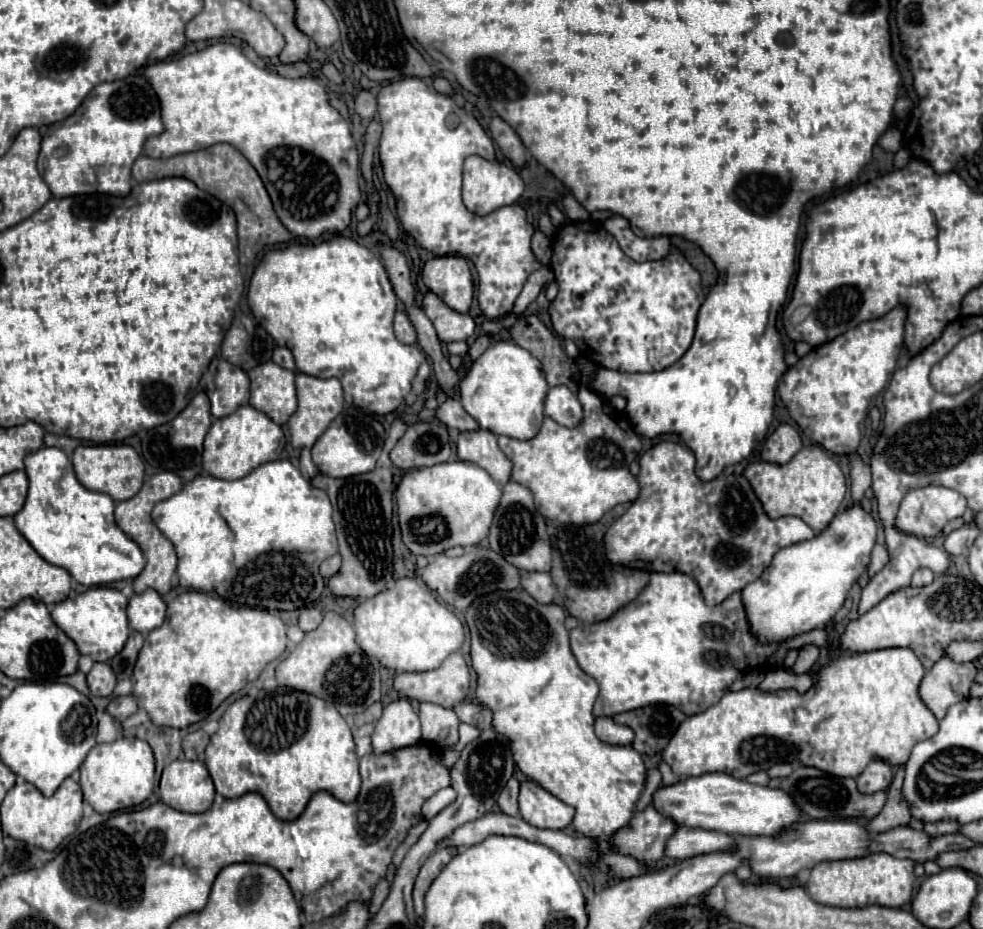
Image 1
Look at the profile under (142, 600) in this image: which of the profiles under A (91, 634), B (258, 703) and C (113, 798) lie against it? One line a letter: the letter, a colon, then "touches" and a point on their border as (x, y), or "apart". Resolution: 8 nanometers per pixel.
A: touches (126, 614)
B: apart
C: apart

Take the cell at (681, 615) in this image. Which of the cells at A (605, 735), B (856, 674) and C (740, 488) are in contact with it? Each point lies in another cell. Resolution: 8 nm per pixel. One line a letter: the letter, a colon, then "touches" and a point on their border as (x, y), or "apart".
A: touches (604, 716)
B: touches (709, 706)
C: touches (698, 586)

